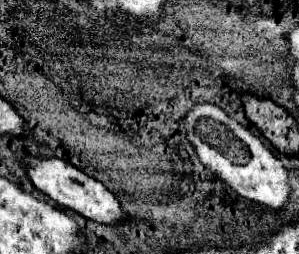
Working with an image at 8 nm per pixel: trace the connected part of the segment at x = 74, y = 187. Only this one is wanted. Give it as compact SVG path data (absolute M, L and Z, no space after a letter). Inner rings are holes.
M22 156L22 166L28 174L28 178L32 180L32 184L44 192L46 196L50 196L54 202L58 202L64 208L70 208L78 214L82 214L84 218L90 218L94 222L102 222L102 224L118 224L120 220L124 220L124 212L120 210L118 200L114 198L112 192L108 192L98 180L90 178L88 174L84 174L82 170L78 170L76 166L60 160L60 158L42 158L42 156Z

